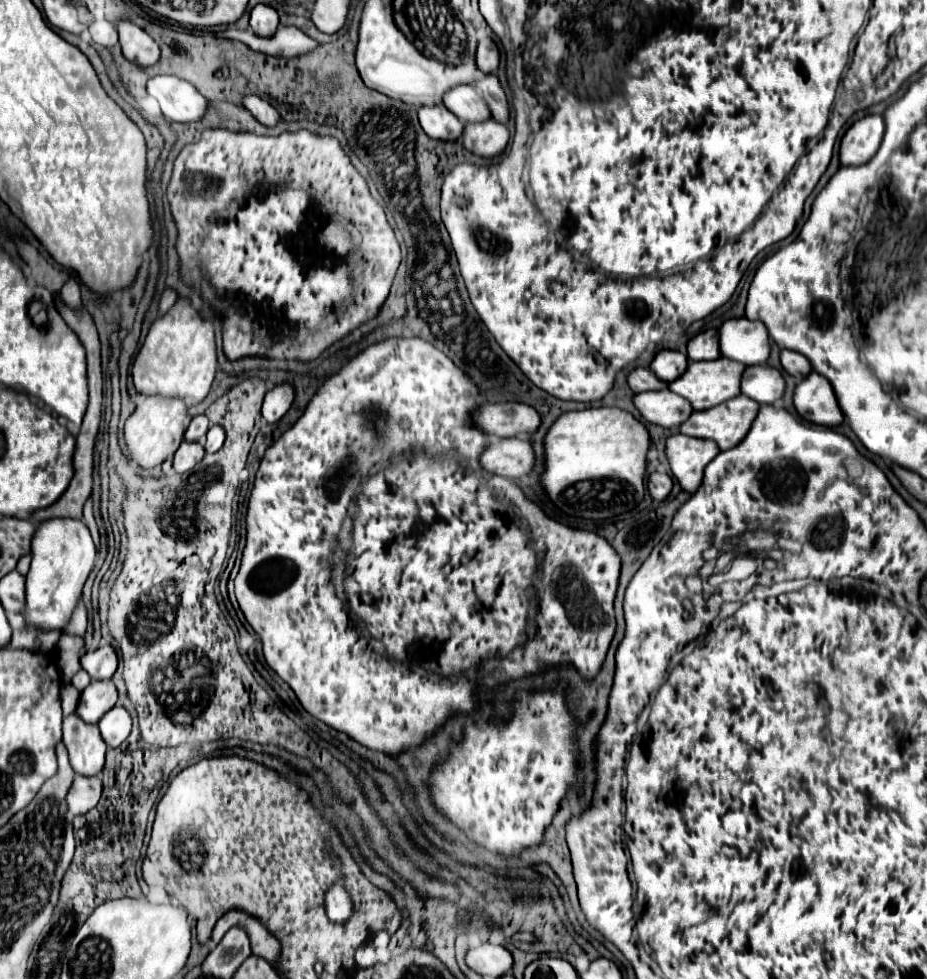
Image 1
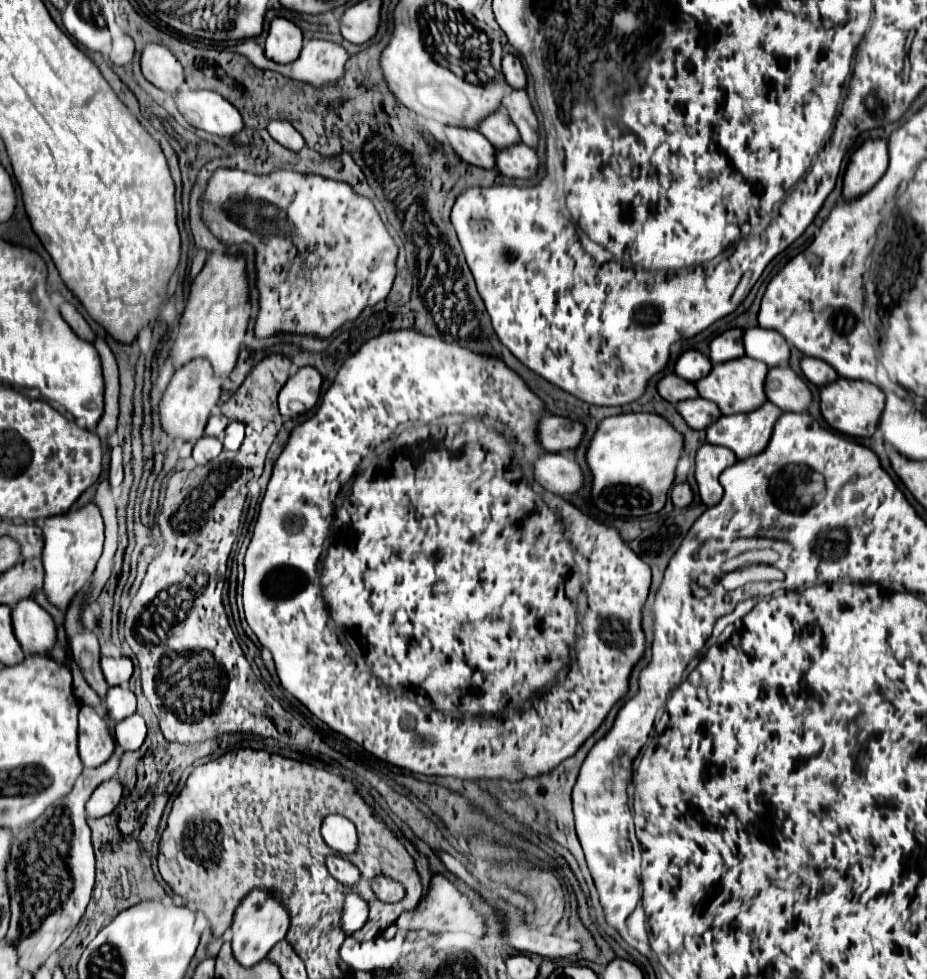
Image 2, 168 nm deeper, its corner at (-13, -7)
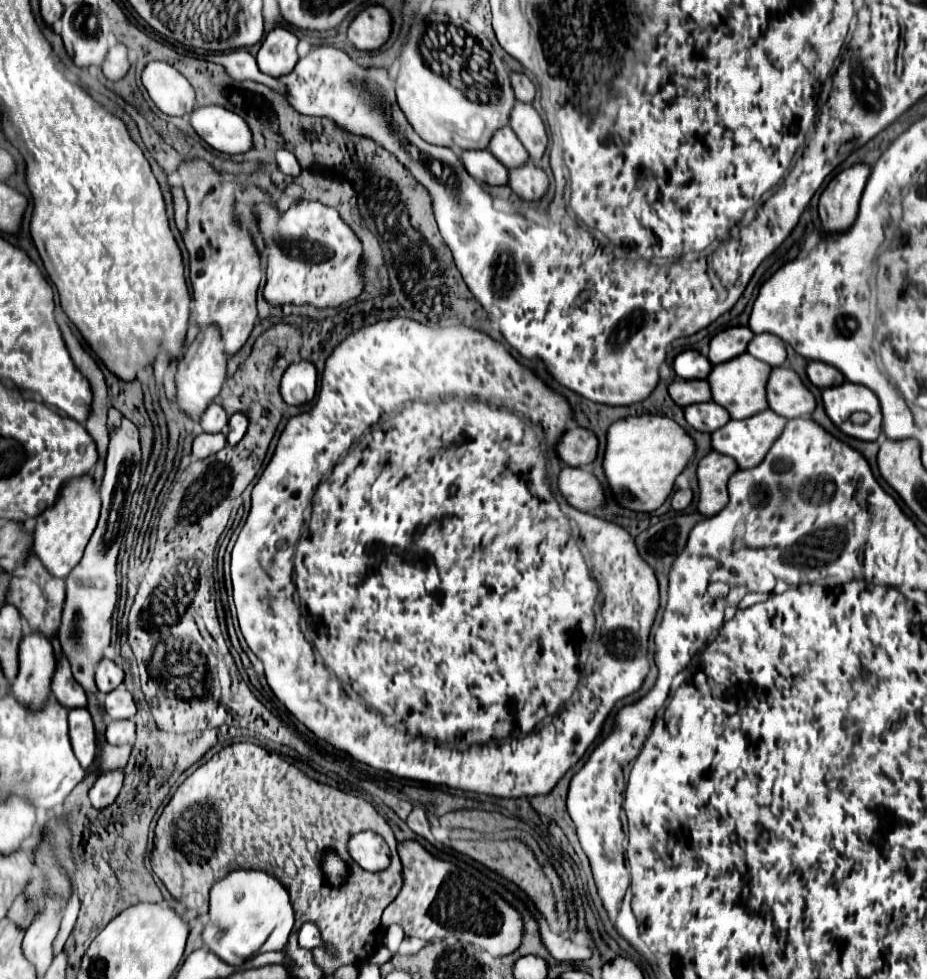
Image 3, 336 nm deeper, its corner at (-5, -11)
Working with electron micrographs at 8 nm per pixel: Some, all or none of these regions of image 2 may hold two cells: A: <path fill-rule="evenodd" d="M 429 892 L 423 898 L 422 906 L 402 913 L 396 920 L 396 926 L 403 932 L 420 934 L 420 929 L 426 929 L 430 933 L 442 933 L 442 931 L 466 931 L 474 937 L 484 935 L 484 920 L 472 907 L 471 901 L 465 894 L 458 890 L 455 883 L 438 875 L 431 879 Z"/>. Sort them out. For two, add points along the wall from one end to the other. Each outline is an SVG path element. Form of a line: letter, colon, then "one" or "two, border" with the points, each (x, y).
A: one

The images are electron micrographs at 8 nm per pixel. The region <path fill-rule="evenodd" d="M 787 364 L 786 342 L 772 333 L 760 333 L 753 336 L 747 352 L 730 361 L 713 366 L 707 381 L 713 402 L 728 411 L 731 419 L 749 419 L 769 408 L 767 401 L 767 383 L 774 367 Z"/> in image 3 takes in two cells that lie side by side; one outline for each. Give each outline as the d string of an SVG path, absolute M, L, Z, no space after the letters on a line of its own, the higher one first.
M772 333L755 334L748 344L747 352L772 368L787 364L786 342Z
M748 352L742 353L730 361L725 361L725 363L713 366L712 372L707 378L713 402L724 407L731 419L735 420L749 419L761 413L761 411L769 408L766 388L772 369L768 363L756 359Z

